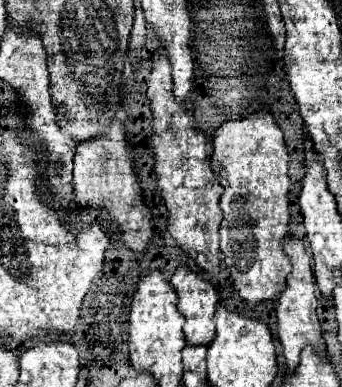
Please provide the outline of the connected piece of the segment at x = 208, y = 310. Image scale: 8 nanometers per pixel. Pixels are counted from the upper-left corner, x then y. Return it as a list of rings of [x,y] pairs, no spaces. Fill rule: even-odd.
[[[186,266],[176,268],[170,284],[178,296],[176,306],[186,318],[186,346],[208,346],[216,332],[216,324],[212,322],[218,304],[216,290]]]

